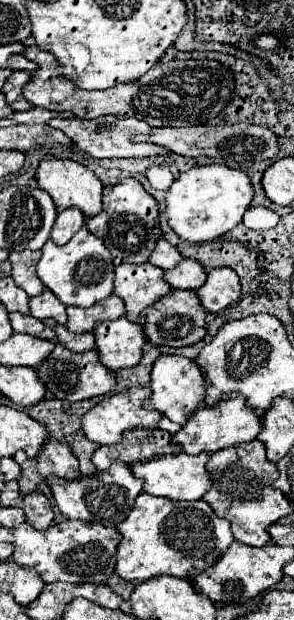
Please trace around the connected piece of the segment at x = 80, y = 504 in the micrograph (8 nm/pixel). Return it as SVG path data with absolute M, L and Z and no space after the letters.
M115 461L107 473L95 473L91 477L77 477L77 481L67 481L59 477L49 477L47 485L51 487L53 499L59 511L67 519L81 519L87 523L99 523L105 527L117 527L133 509L137 495L143 489L143 481L135 477L129 465Z

